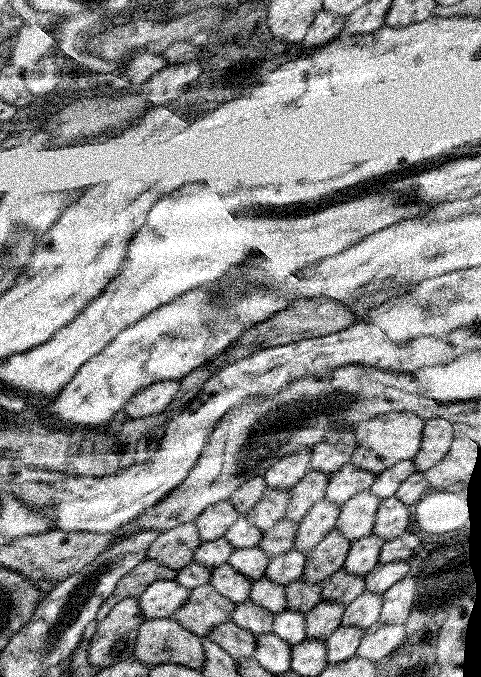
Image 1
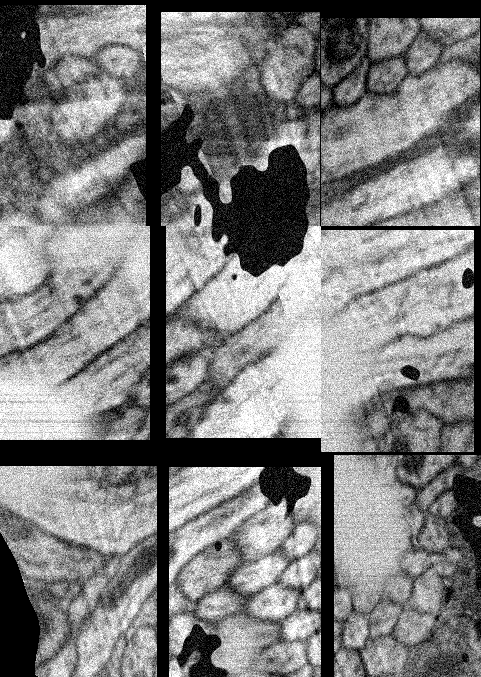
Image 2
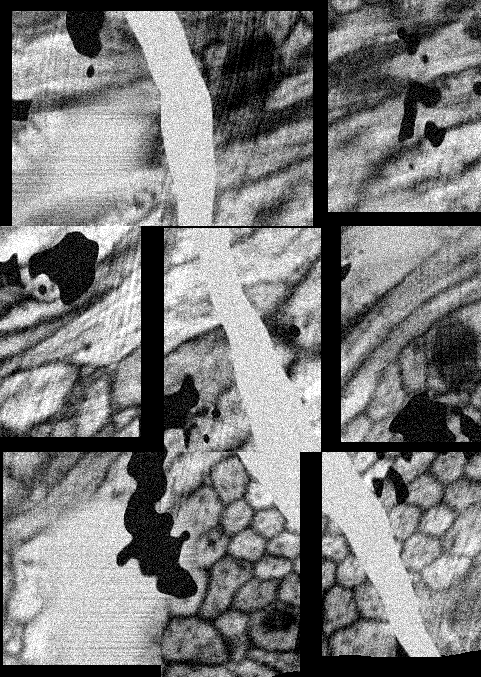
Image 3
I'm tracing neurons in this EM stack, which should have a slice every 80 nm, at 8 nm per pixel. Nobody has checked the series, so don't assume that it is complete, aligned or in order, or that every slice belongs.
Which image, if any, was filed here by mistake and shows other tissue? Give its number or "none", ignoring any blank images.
none

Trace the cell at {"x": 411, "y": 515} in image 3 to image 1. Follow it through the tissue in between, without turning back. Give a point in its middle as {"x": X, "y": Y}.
{"x": 320, "y": 622}

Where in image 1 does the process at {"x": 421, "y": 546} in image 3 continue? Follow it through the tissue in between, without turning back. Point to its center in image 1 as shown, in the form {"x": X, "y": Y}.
{"x": 341, "y": 644}

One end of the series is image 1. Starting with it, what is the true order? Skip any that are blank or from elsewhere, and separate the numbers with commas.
1, 2, 3

